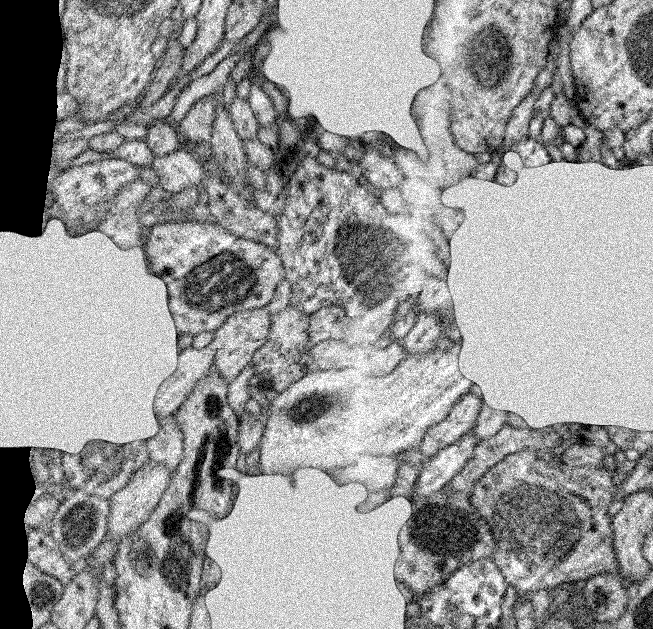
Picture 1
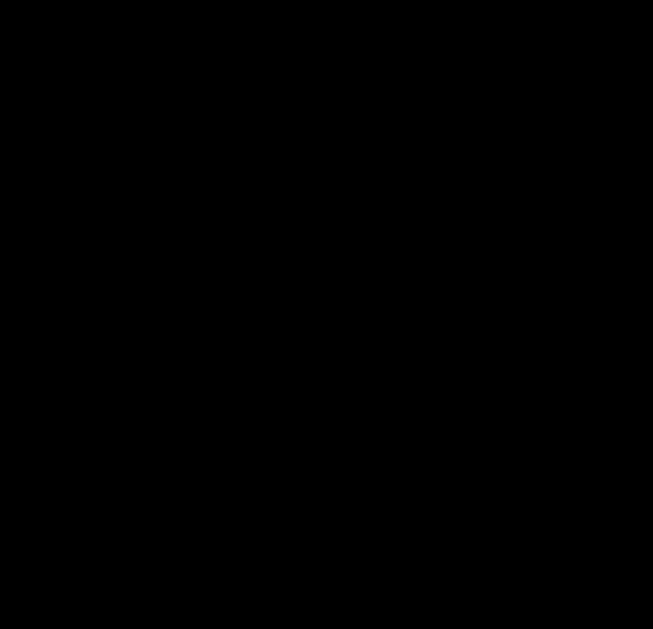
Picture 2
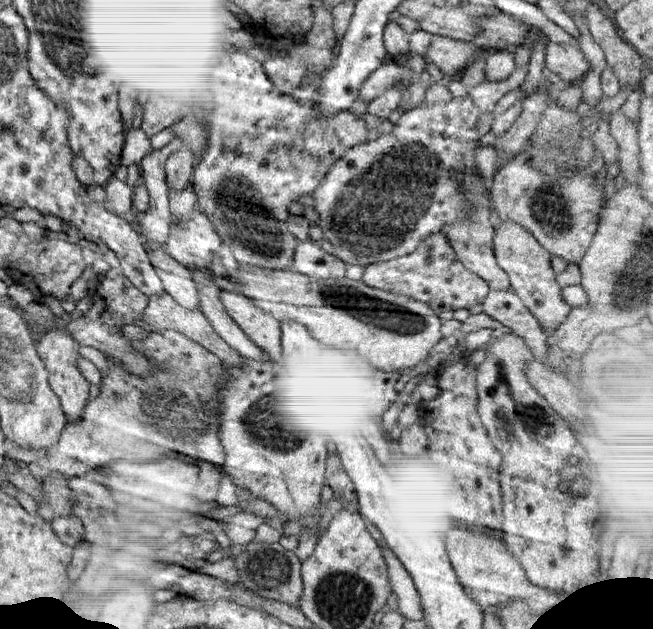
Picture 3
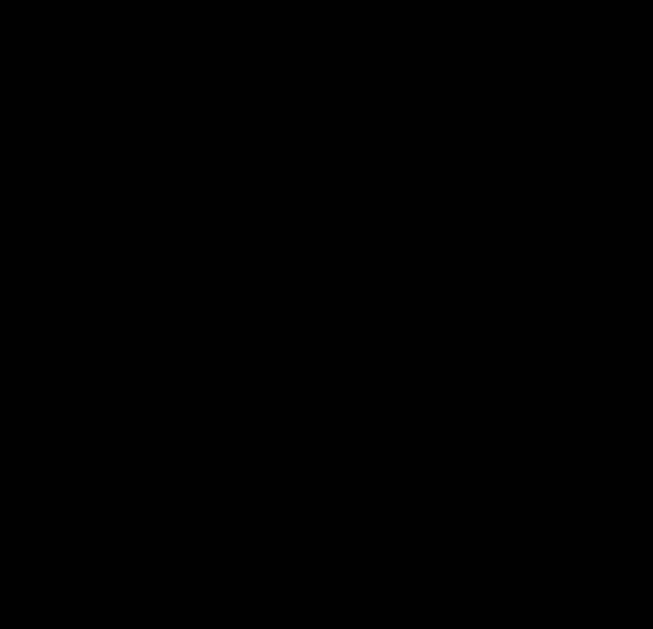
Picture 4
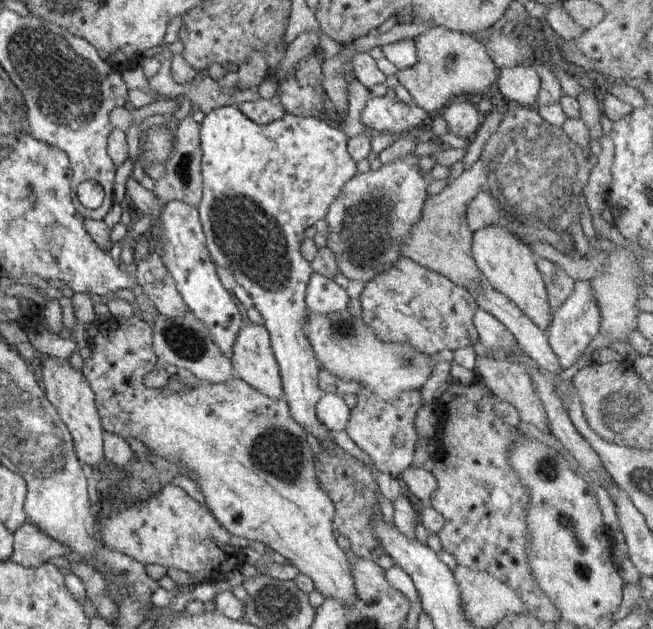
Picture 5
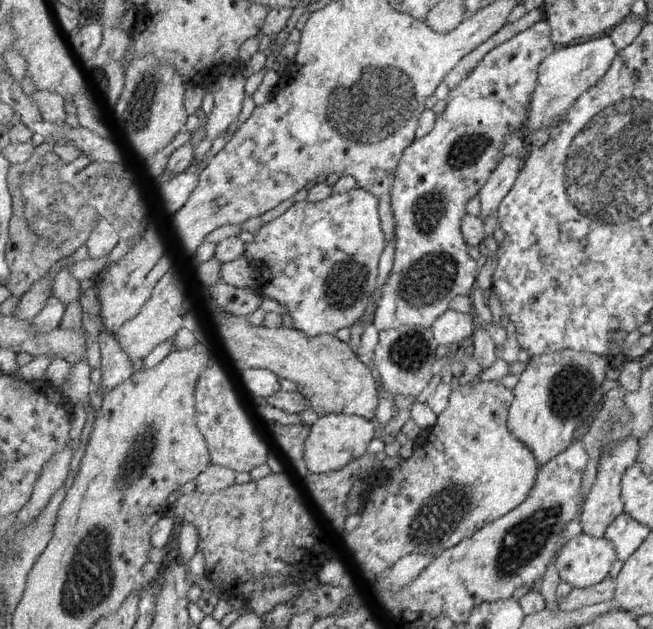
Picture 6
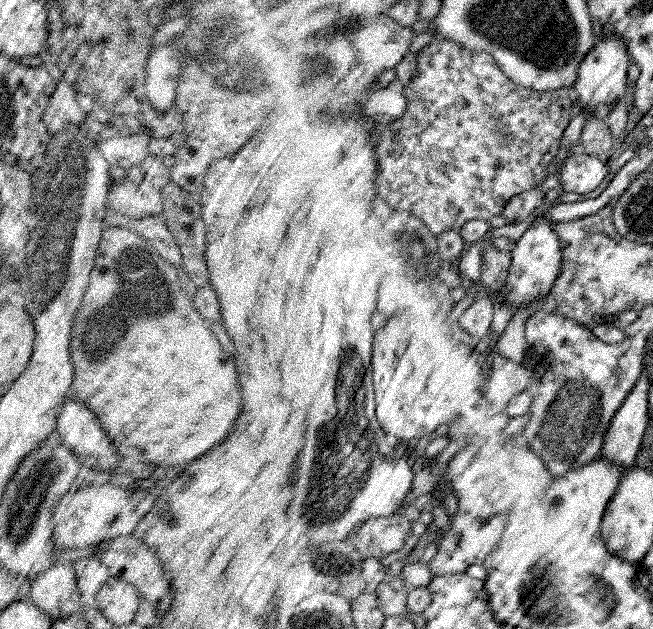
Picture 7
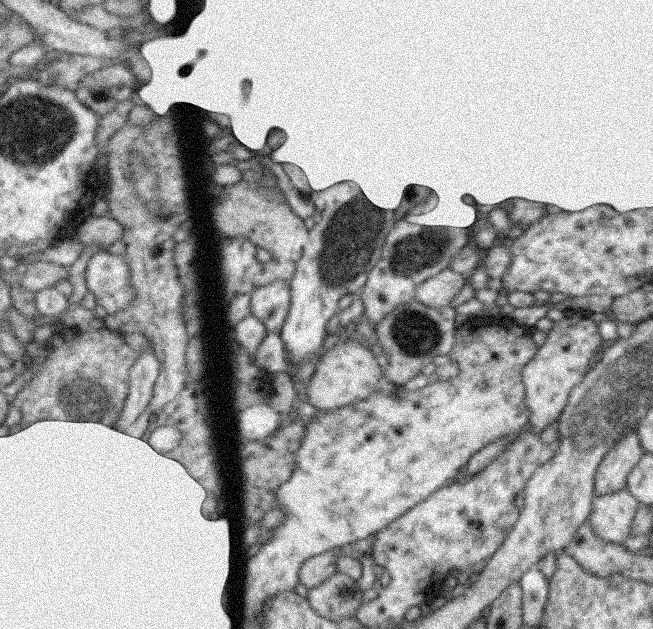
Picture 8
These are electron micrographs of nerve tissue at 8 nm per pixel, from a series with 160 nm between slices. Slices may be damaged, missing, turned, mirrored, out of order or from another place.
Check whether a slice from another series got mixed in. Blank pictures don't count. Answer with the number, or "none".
7

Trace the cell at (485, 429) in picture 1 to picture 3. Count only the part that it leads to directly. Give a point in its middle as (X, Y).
(178, 283)

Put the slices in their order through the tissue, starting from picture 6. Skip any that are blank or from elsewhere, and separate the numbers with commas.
6, 8, 5, 3, 1

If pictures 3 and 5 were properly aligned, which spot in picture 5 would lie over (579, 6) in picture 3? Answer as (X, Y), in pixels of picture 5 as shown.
(536, 30)

